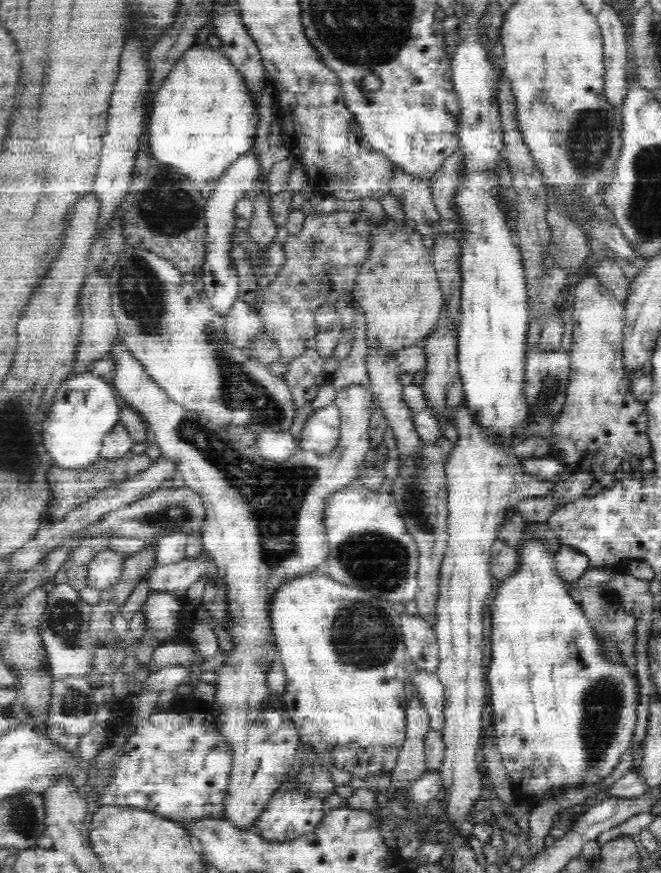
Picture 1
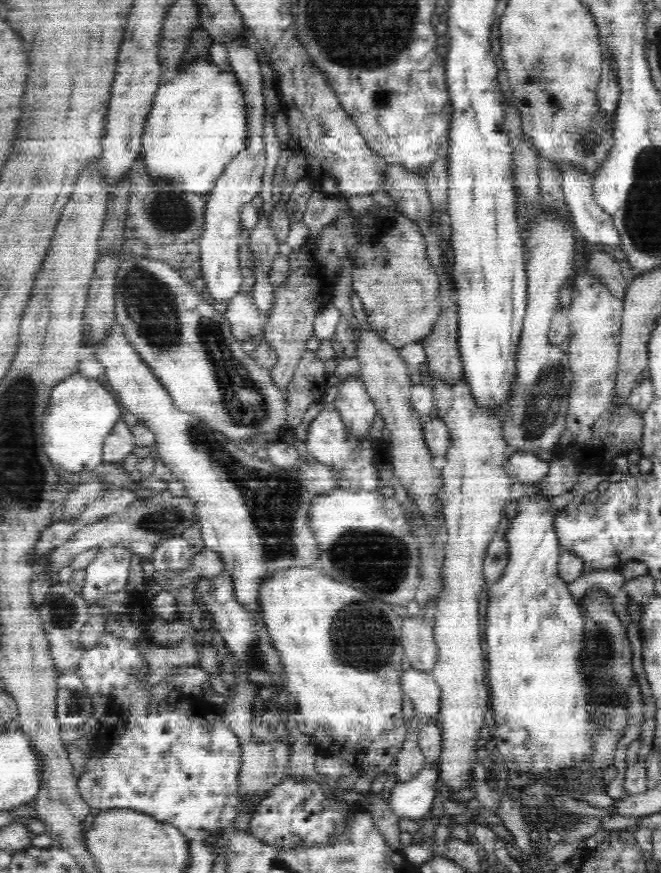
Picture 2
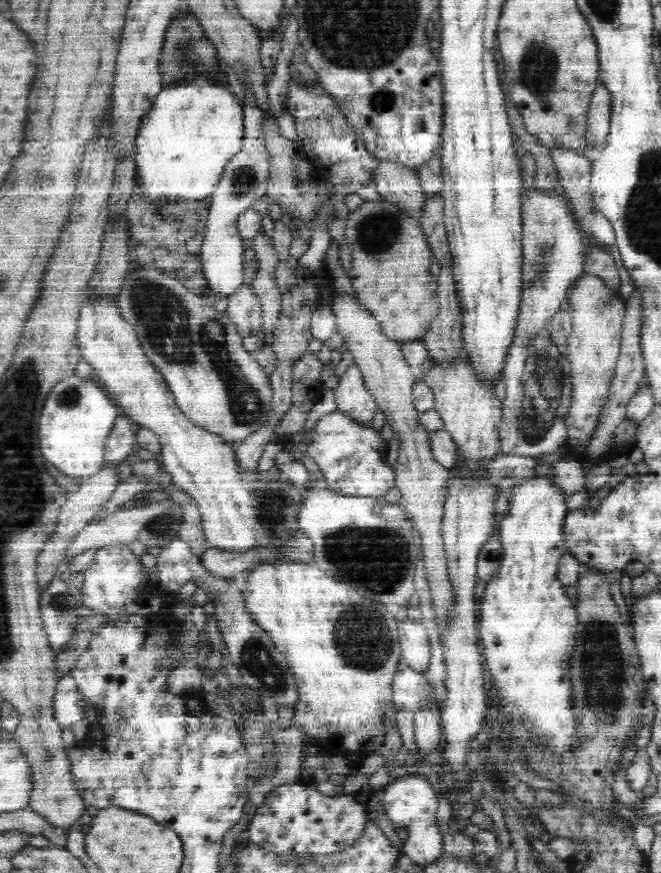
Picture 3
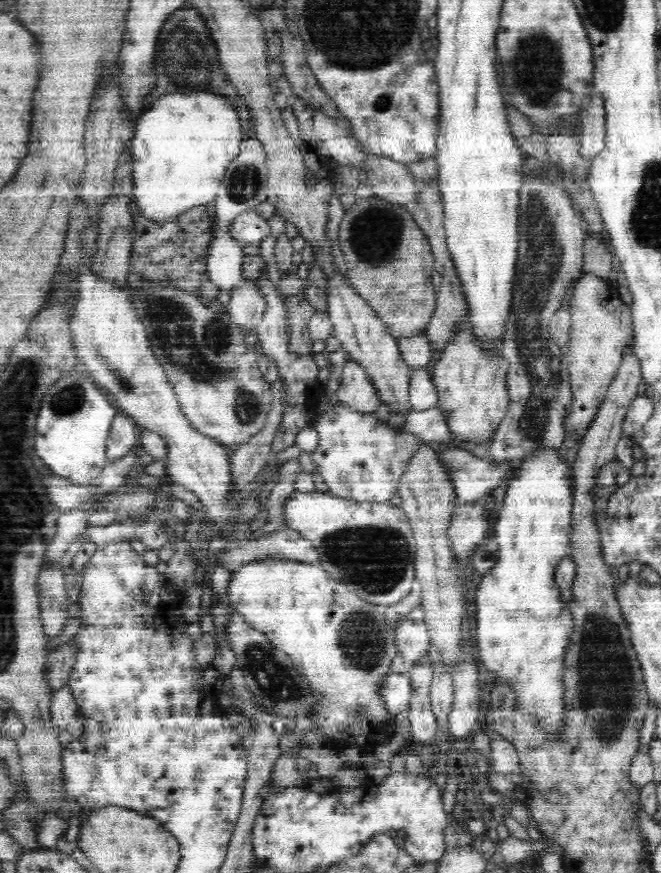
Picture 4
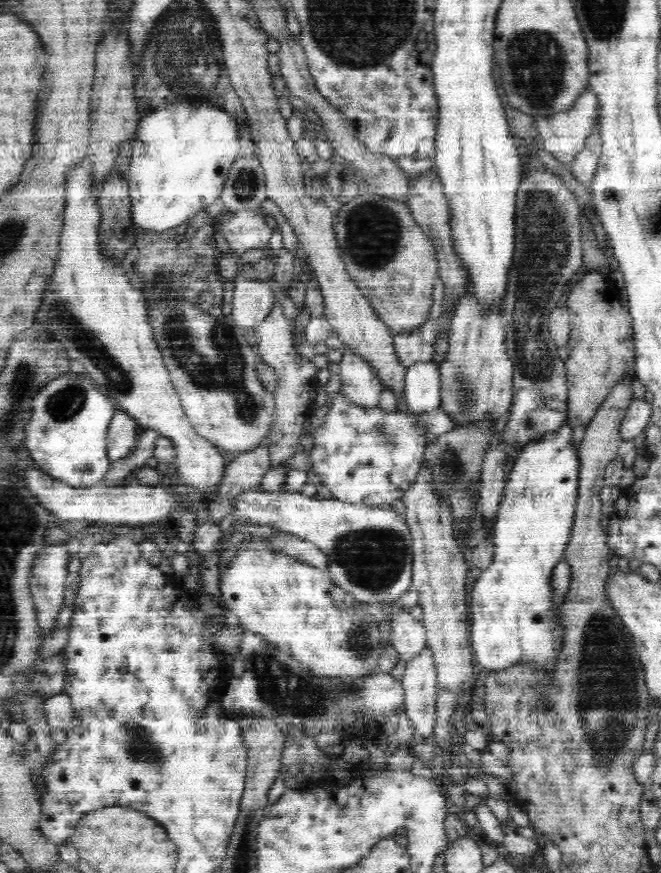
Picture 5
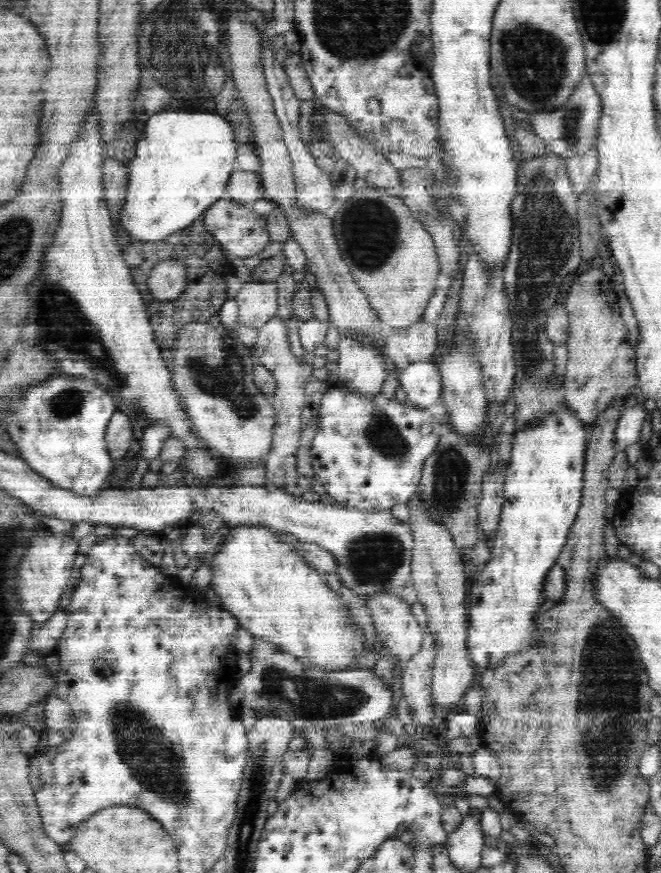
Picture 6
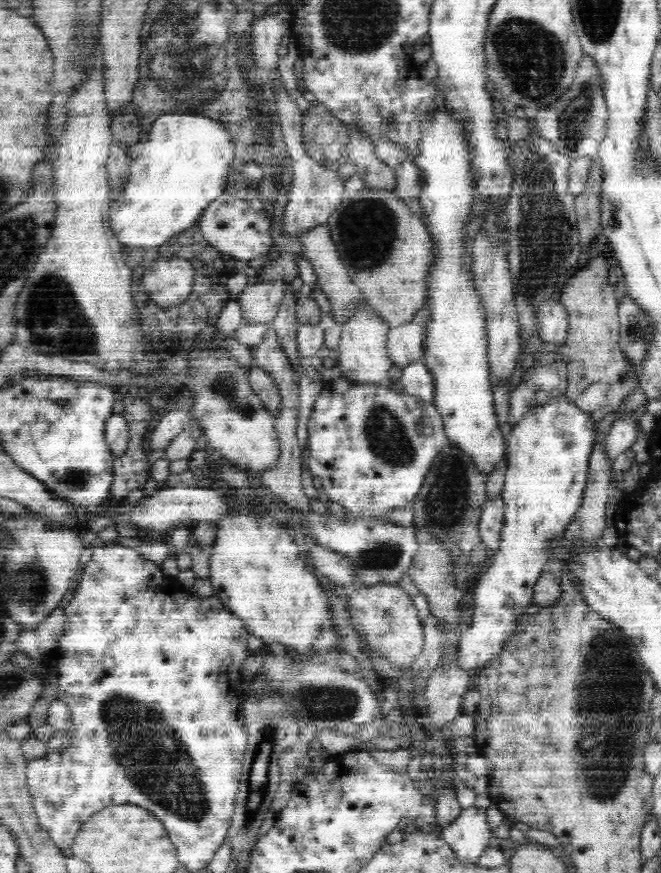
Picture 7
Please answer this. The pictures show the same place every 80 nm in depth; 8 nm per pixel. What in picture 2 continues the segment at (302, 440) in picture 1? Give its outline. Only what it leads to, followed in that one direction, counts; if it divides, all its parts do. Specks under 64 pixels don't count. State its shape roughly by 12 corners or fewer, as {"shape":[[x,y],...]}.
{"shape":[[334,408],[307,428],[305,445],[334,465],[344,490],[380,490],[379,442],[355,442]]}

